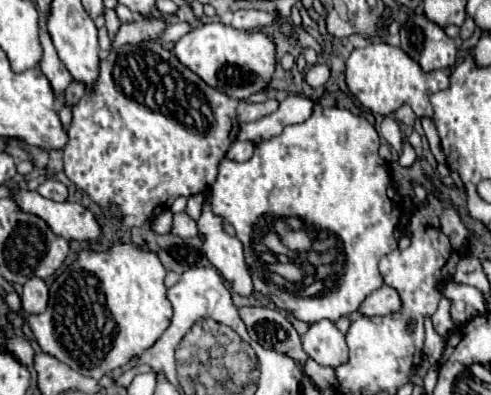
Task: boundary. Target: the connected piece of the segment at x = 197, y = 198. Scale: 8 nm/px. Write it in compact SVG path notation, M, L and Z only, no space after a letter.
M198 193L198 195L192 195L190 199L188 199L188 207L186 207L186 213L192 217L192 219L200 219L200 215L202 215L202 205L204 205L204 201L206 201L206 195L204 193Z

